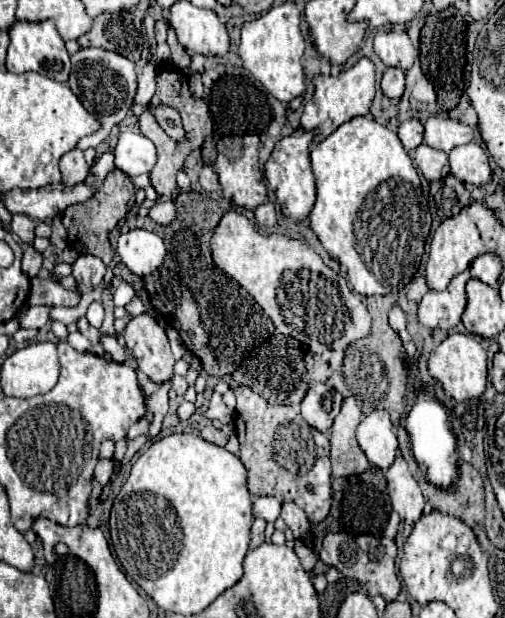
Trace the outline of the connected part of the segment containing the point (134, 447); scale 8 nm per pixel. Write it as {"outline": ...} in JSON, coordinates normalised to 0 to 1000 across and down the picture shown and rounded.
{"outline":[[[283,702],[283,706],[271,706],[267,712],[259,712],[259,718],[255,718],[255,725],[251,725],[251,735],[248,735],[248,741],[240,744],[244,754],[248,754],[251,748],[259,748],[259,741],[263,741],[263,738],[291,718],[291,712],[295,712],[295,709],[291,709],[287,702]]]}

